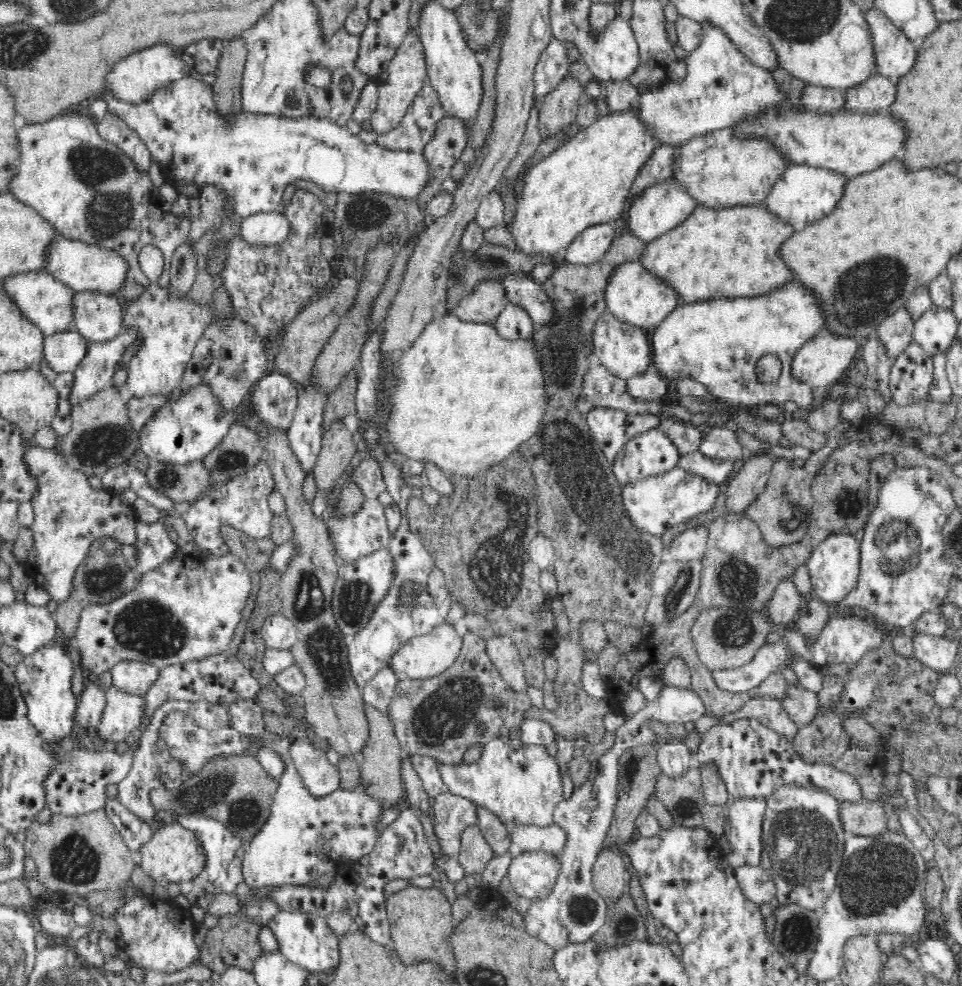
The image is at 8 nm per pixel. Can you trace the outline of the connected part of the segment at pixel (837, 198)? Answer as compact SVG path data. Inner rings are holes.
M796 163L782 176L782 179L777 183L765 204L775 214L778 214L782 219L790 222L797 232L800 232L807 229L814 221L820 221L822 218L826 218L828 214L831 214L846 197L850 182L851 179L841 171Z

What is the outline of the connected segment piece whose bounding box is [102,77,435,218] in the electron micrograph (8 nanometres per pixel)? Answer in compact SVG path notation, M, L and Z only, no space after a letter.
M184 77L168 81L138 102L118 98L112 87L106 87L102 96L108 108L122 115L138 131L151 152L151 158L161 165L168 182L173 184L173 181L183 179L200 187L213 183L220 190L229 190L234 195L239 218L278 211L287 185L296 180L312 181L322 186L326 193L360 194L370 191L388 194L404 202L418 202L435 180L433 167L422 150L398 151L367 145L345 125L339 125L327 118L255 116L242 112L234 122L223 124L214 114L211 85L204 80Z

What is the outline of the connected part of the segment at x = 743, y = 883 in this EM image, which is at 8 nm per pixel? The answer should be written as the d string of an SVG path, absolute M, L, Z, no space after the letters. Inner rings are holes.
M743 865L734 872L742 891L752 901L761 904L762 902L775 903L776 883L774 877L759 866Z

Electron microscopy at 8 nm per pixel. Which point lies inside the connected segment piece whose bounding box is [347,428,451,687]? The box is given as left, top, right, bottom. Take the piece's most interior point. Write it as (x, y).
(416, 601)

